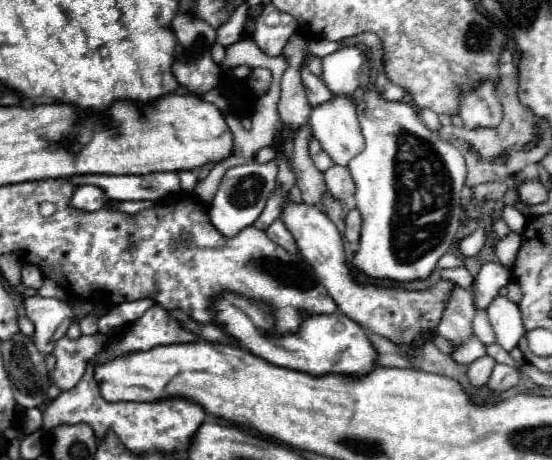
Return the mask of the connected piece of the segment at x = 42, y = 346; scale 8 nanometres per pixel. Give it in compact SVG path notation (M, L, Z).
M24 296L22 300L26 318L34 324L34 342L38 350L46 356L54 350L56 340L60 340L72 318L86 316L94 306L90 302L82 304L64 304L56 298L42 298L42 296Z

